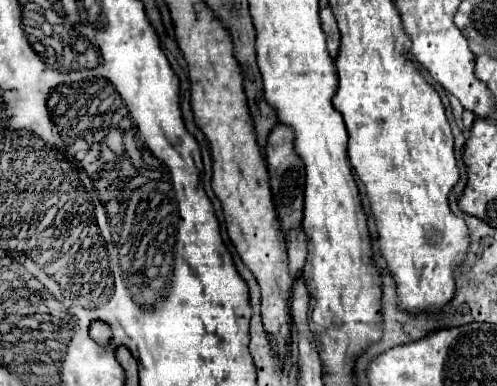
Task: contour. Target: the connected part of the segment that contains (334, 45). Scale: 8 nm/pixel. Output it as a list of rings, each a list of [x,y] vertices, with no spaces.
[[[322,8],[320,10],[320,20],[322,20],[322,28],[326,34],[326,42],[328,42],[328,52],[330,56],[338,56],[340,50],[340,30],[338,24],[334,20],[334,14],[330,8]]]

